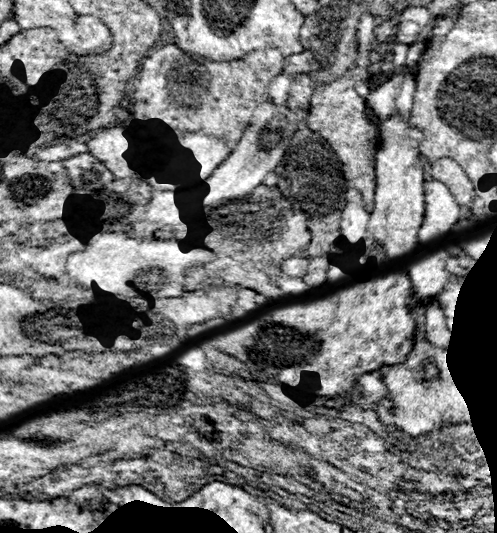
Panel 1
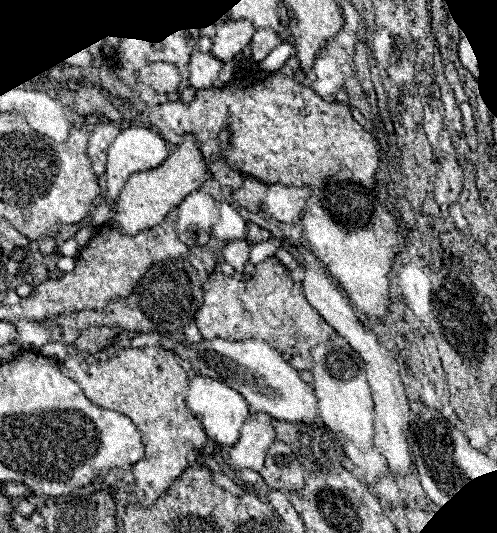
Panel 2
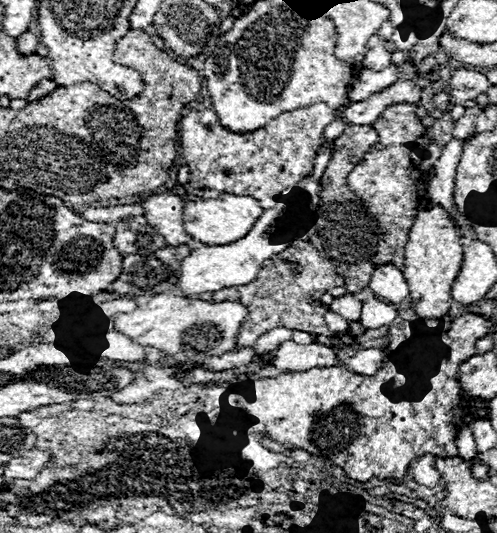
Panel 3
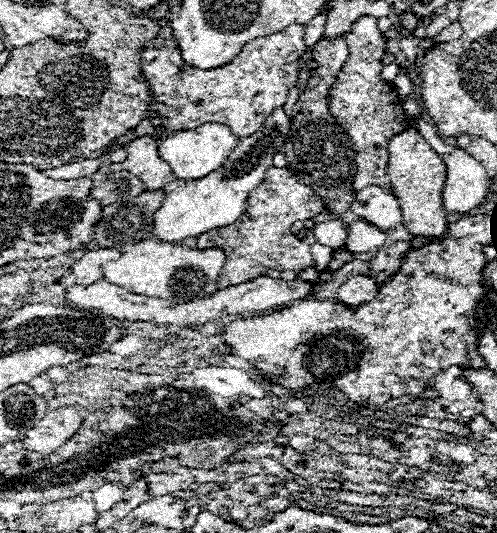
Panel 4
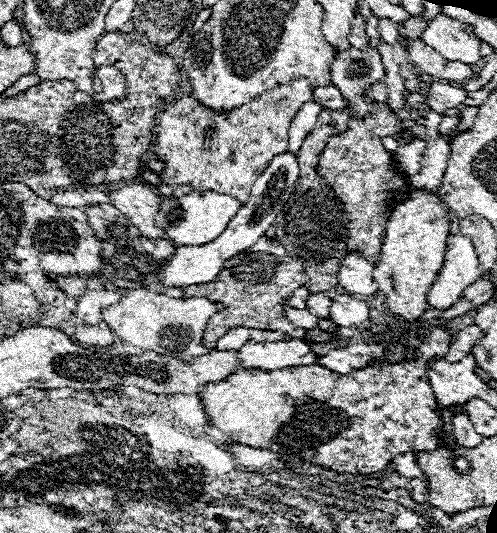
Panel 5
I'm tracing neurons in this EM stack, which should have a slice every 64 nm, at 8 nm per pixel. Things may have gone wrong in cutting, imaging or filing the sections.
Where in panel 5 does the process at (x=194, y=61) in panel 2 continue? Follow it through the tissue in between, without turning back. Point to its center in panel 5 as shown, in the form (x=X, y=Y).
(x=454, y=383)

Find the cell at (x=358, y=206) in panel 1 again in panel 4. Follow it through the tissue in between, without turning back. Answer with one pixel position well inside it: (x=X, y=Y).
(x=381, y=209)

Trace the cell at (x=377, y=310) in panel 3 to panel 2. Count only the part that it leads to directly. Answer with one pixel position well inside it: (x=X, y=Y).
(x=232, y=226)

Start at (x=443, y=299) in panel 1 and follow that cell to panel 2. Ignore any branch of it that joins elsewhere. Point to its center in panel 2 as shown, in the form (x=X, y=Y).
(x=232, y=36)

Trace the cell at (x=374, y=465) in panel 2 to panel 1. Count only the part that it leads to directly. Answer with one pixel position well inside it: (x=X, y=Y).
(x=52, y=262)

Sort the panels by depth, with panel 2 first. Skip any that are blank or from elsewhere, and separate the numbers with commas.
2, 4, 3, 5, 1

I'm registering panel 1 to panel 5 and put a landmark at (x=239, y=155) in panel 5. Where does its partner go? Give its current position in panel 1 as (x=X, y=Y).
(x=223, y=104)

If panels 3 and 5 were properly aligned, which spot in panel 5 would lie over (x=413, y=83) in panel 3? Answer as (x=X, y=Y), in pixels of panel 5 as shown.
(x=391, y=82)

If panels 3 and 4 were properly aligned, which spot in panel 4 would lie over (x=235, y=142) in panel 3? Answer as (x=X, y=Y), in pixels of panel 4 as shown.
(x=204, y=72)

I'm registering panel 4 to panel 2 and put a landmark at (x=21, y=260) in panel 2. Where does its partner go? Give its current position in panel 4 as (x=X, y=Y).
(x=412, y=34)

